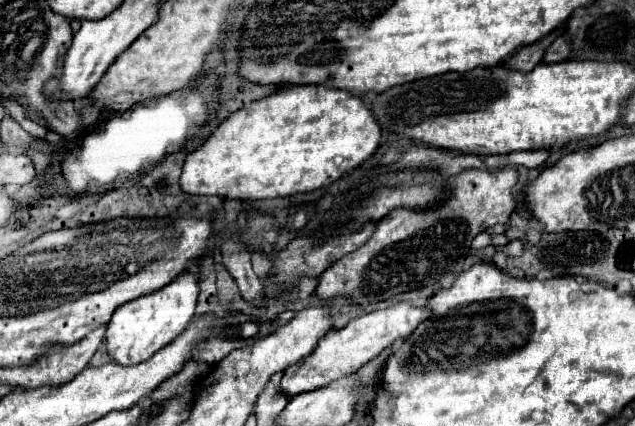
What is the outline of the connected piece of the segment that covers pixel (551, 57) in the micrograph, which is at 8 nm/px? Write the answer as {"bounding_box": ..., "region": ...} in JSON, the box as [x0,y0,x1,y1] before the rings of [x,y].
{"bounding_box":[543,37,569,63],"region":[[[557,37],[557,41],[553,41],[553,45],[549,45],[549,49],[545,51],[543,63],[561,63],[569,57],[569,39]]]}

